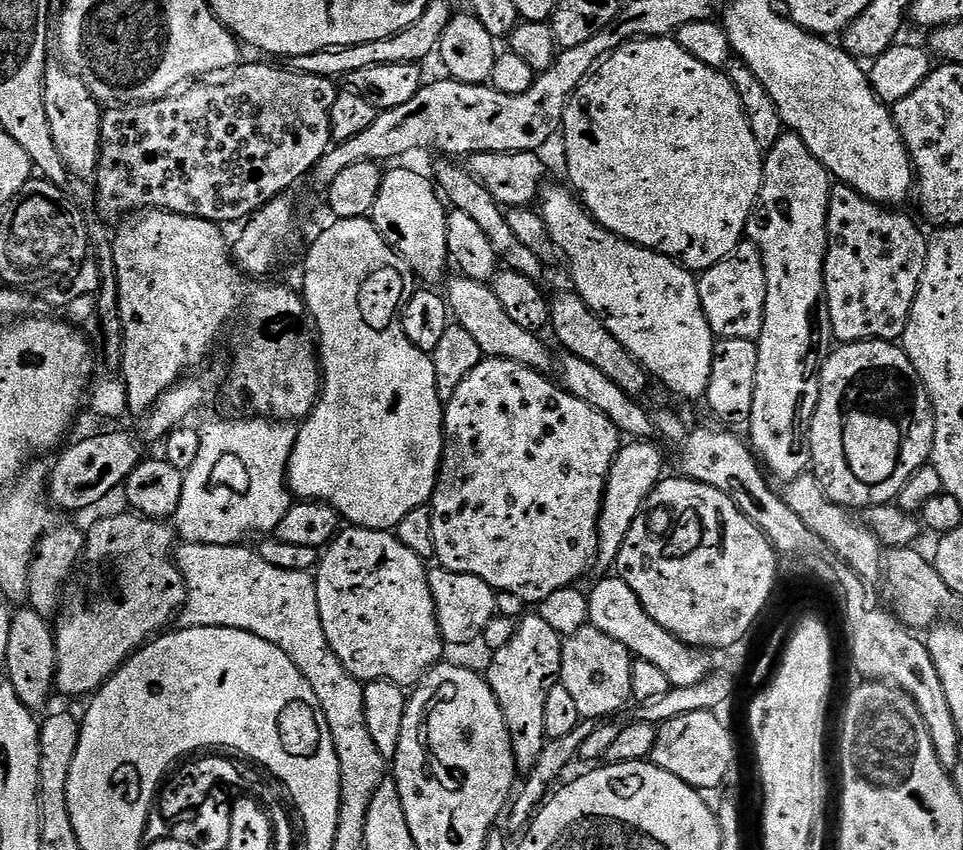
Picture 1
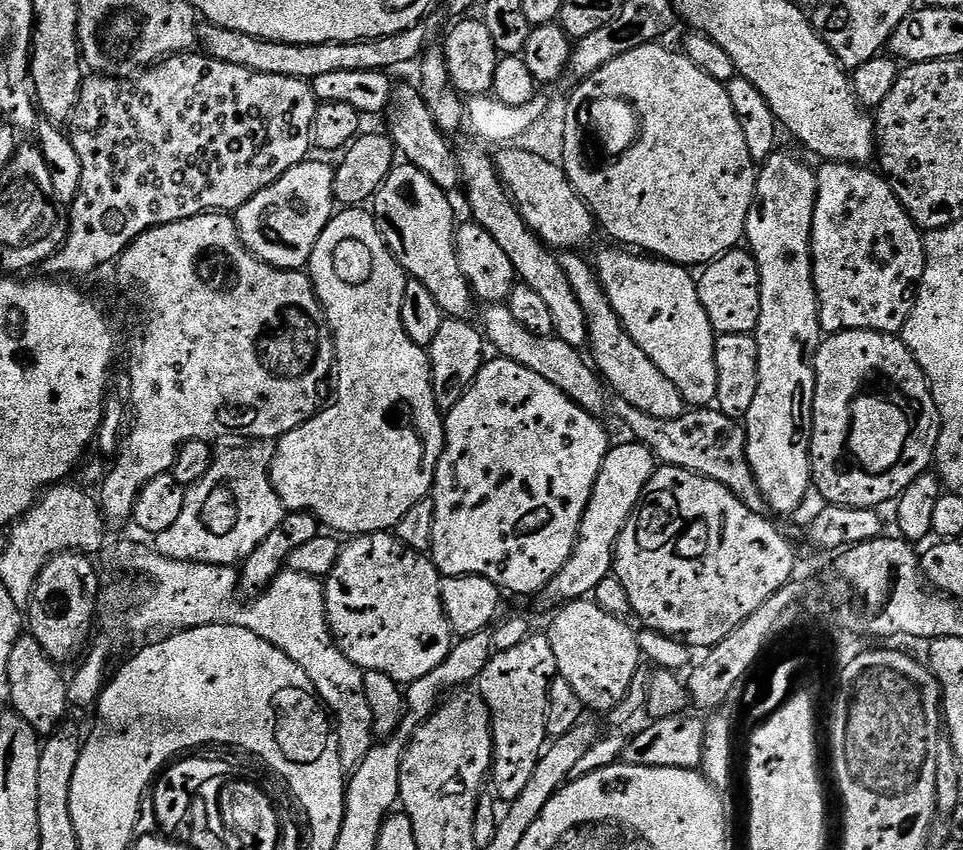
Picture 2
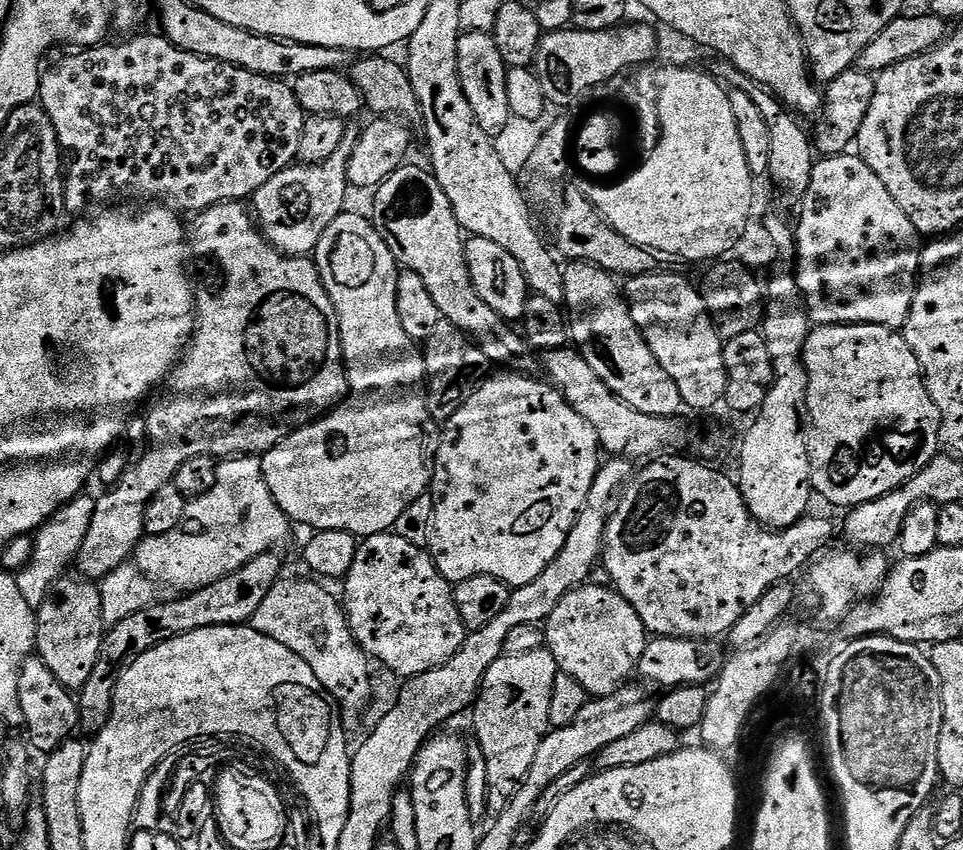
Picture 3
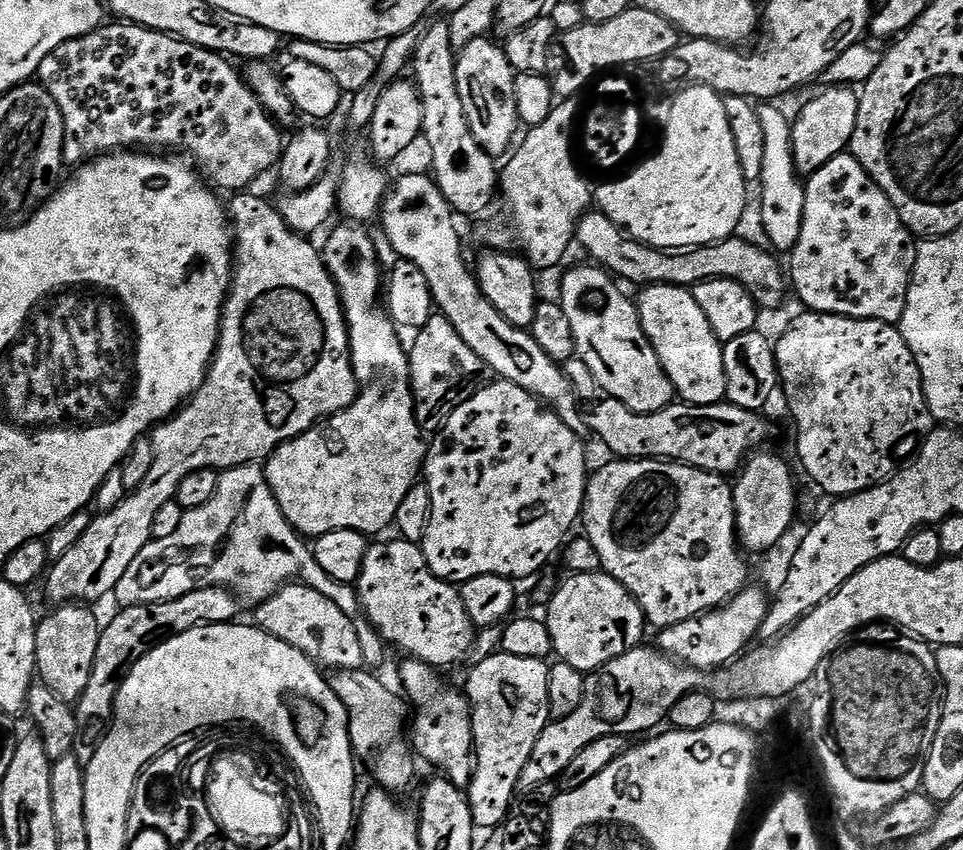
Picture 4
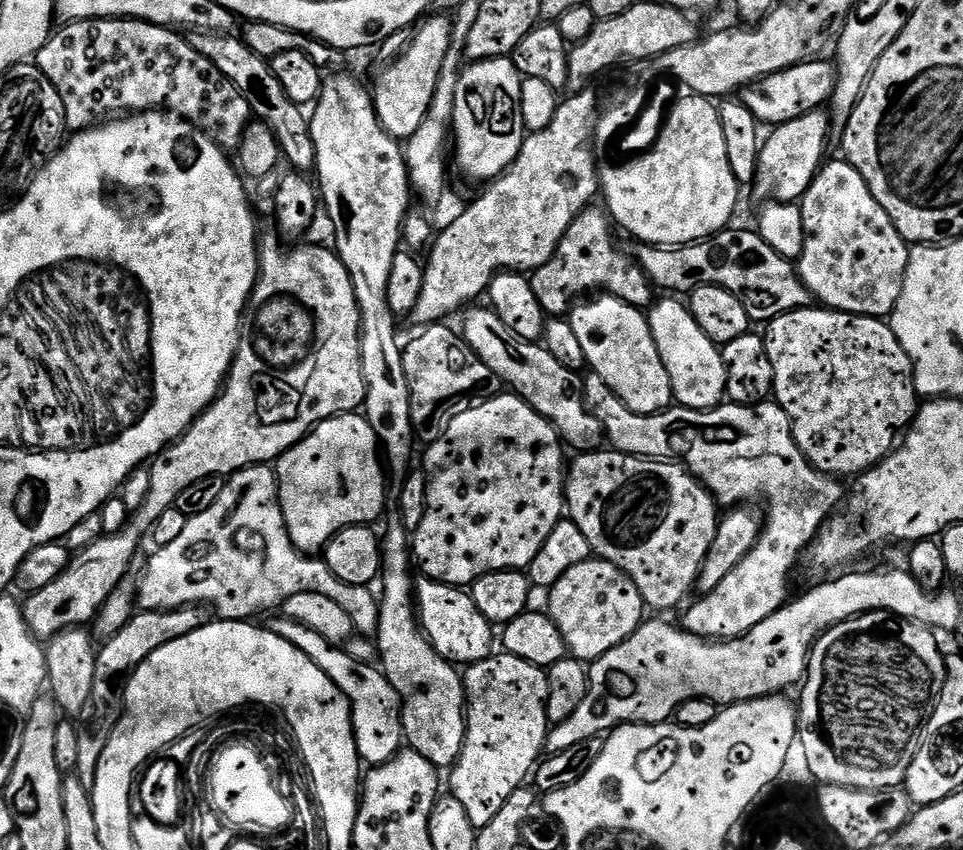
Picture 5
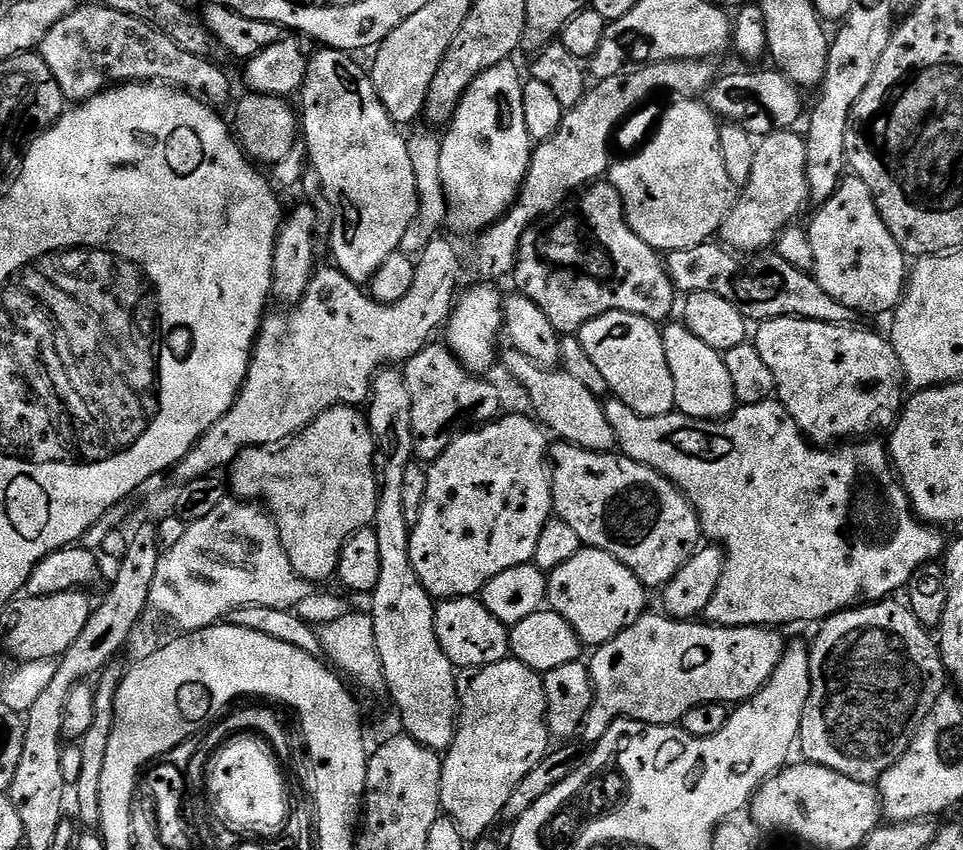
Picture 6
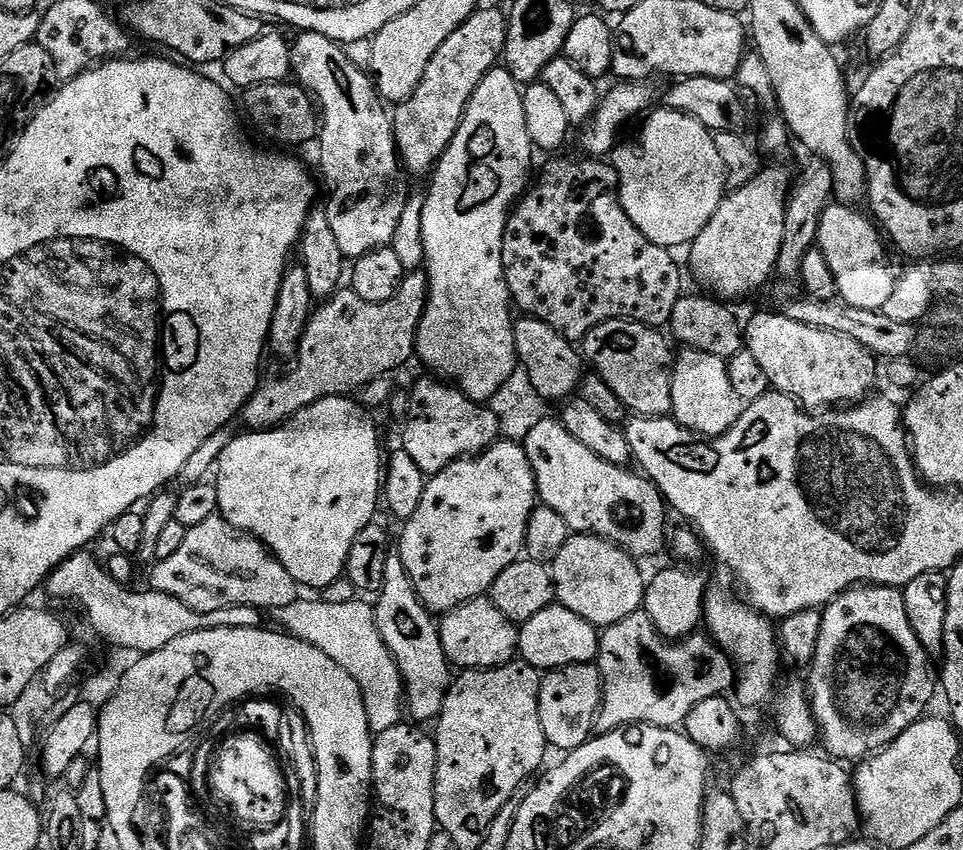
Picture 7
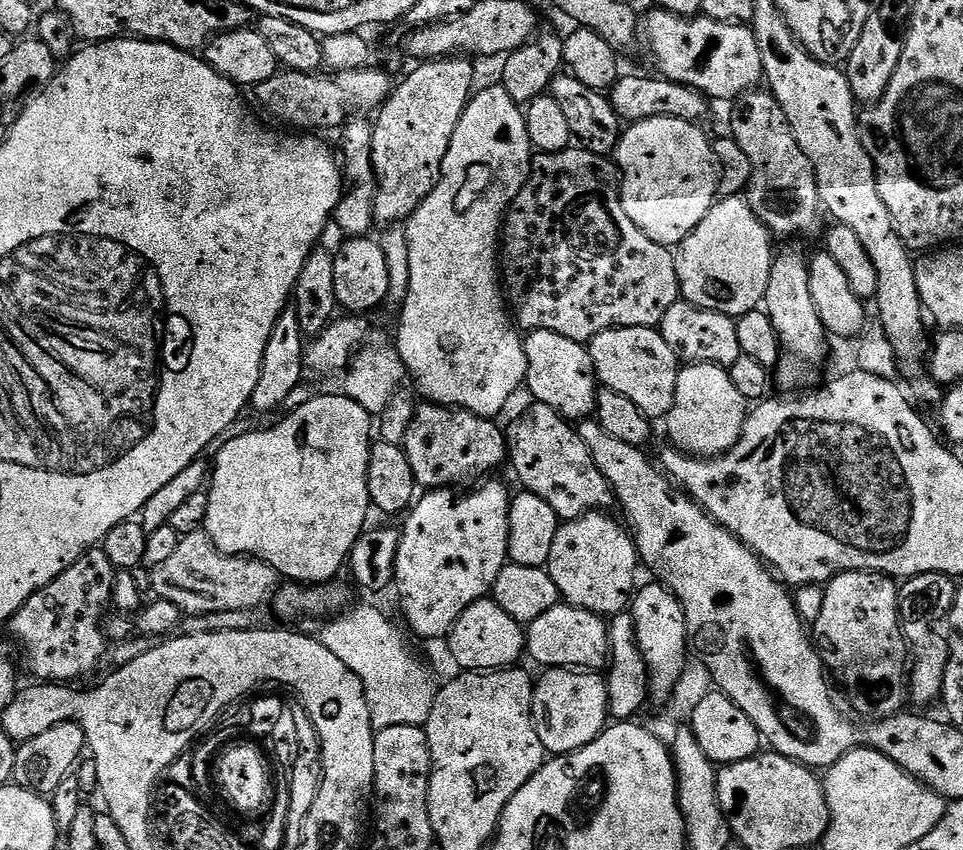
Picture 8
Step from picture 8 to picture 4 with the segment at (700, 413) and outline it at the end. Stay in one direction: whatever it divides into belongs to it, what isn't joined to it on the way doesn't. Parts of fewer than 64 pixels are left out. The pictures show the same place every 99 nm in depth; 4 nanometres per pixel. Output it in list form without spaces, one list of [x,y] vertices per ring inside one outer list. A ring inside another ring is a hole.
[[[649,284],[638,299],[640,325],[670,378],[675,395],[685,404],[710,406],[726,397],[724,344],[710,330],[702,306],[691,291],[673,284]]]

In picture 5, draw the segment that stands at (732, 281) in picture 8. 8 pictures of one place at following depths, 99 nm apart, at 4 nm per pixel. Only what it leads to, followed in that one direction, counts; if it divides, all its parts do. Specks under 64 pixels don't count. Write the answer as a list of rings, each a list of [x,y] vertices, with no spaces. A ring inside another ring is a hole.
[[[817,110],[810,114],[802,114],[802,118],[794,118],[785,124],[777,124],[767,133],[760,150],[760,172],[776,172],[772,180],[776,183],[775,199],[780,202],[796,202],[808,193],[808,187],[814,183],[825,163],[824,151],[828,148],[828,132],[830,133],[830,116],[827,111]]]

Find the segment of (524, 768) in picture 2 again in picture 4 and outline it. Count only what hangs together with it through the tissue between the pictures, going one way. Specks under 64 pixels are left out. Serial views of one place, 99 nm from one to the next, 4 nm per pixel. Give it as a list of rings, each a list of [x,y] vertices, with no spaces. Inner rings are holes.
[[[497,650],[490,656],[479,659],[476,669],[468,678],[466,695],[472,709],[472,739],[476,754],[476,769],[470,786],[466,789],[472,823],[477,829],[493,830],[509,819],[512,799],[518,796],[522,769],[530,758],[542,730],[550,722],[550,690],[548,689],[548,660],[518,658],[514,654]]]

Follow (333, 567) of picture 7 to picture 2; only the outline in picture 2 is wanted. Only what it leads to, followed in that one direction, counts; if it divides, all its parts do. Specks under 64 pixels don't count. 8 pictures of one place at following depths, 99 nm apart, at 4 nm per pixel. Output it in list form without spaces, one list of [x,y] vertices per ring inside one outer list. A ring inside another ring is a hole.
[[[348,206],[337,211],[326,226],[326,230],[322,230],[312,251],[312,259],[306,265],[312,278],[312,287],[320,299],[320,305],[324,307],[324,313],[328,316],[328,324],[332,327],[332,338],[336,342],[336,363],[334,365],[336,401],[329,408],[328,405],[321,407],[320,411],[310,417],[305,424],[280,437],[274,448],[270,469],[272,484],[288,512],[309,512],[311,516],[320,521],[325,529],[336,534],[345,532],[345,537],[348,538],[363,536],[366,532],[391,533],[395,530],[398,522],[402,522],[402,514],[406,514],[406,510],[410,510],[410,506],[418,506],[418,502],[429,499],[432,484],[436,481],[436,467],[440,461],[440,455],[444,453],[445,417],[434,398],[432,365],[428,362],[427,351],[419,348],[402,326],[402,294],[406,294],[406,286],[410,277],[404,271],[404,267],[397,262],[396,255],[388,248],[388,243],[382,238],[380,227],[376,225],[375,215],[371,211],[363,212],[364,210],[360,206]]]

